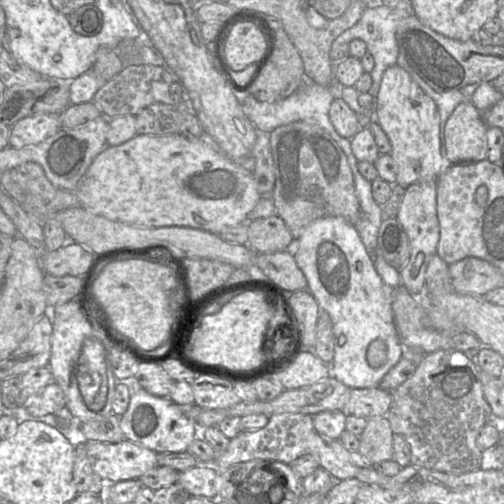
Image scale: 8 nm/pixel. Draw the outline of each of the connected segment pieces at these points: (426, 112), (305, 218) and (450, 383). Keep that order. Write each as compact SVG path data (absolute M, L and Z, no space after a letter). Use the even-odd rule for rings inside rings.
M401 66L387 68L383 74L378 95L375 99L375 122L386 133L390 143L390 156L397 166L396 184L407 188L418 182L437 180L443 172L447 161L440 152L440 114L433 101Z
M304 121L292 122L269 133L269 141L274 160L275 185L272 198L276 215L283 219L293 239L299 239L310 223L325 216L340 216L355 224L360 205L355 193L353 174L345 153L324 129Z
M440 349L424 355L413 375L392 391L392 404L386 417L390 422L393 434L401 435L408 443L411 451L411 464L415 466L439 472L461 474L477 470L483 465L483 451L477 446L476 439L480 430L494 417L492 409L484 396L483 386L479 379L479 367L475 362L475 358L470 358L463 352L454 349Z

